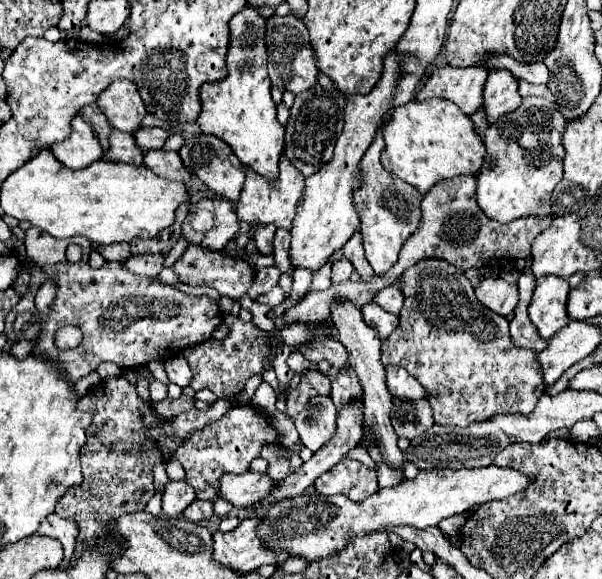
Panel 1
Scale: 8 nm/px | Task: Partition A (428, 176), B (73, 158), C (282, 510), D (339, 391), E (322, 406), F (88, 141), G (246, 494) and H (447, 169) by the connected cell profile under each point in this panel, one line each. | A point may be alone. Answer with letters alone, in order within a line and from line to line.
A H
B F
C
D
E
G

